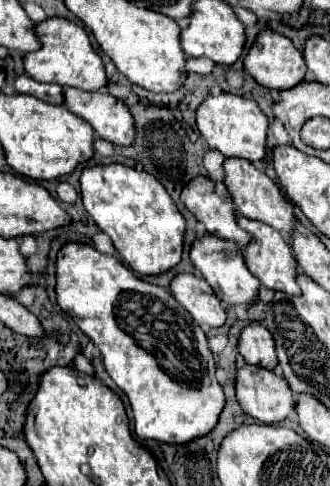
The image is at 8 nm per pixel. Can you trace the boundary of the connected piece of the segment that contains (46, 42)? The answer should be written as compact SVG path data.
M52 17L36 25L38 39L42 41L42 49L36 53L26 53L24 57L24 67L26 73L32 79L38 79L40 83L58 83L62 87L76 87L82 91L100 91L106 87L108 77L104 63L96 49L92 47L92 41L84 27L62 19L62 17Z

